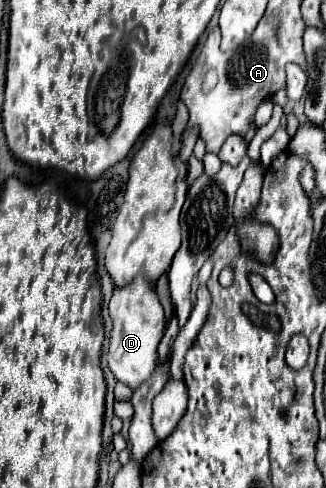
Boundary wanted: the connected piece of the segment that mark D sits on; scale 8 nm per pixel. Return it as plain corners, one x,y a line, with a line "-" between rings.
135,277
125,287
117,287
115,295
111,299
115,307
111,319
113,319
113,331
111,331
111,343
109,343
109,369
117,377
117,381
125,383
135,391
141,383
145,383
155,367
157,367
157,345
165,333
165,311
159,303
159,297
151,283
145,277

